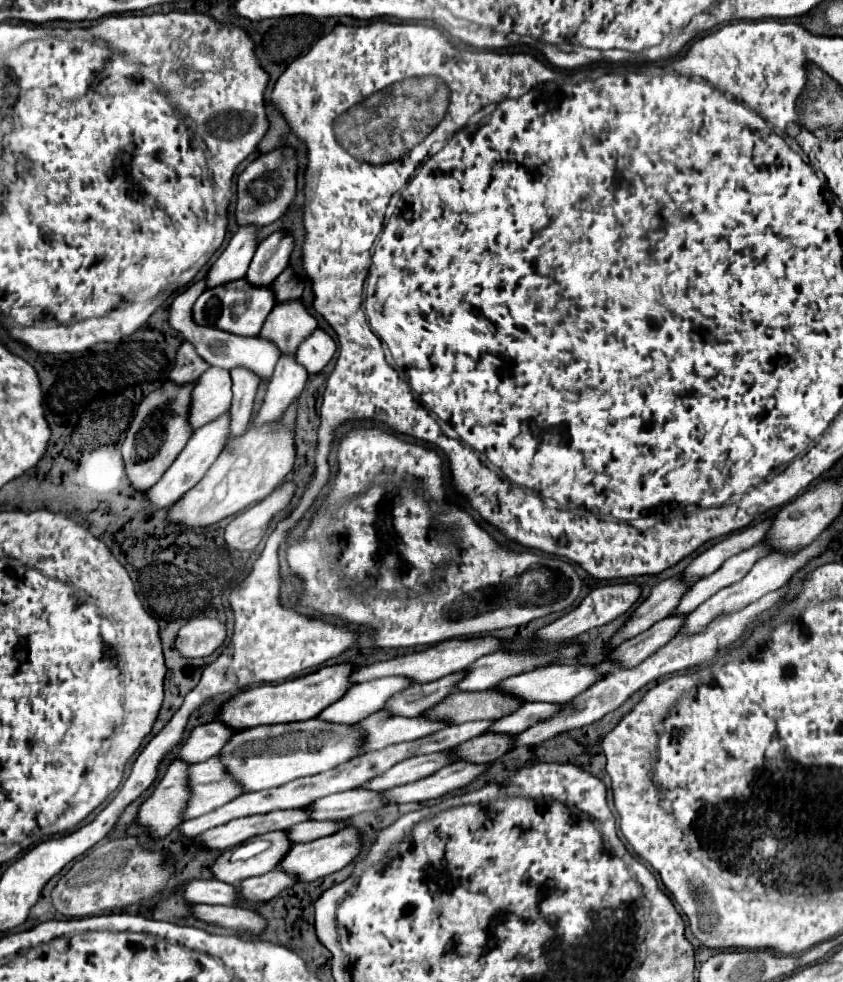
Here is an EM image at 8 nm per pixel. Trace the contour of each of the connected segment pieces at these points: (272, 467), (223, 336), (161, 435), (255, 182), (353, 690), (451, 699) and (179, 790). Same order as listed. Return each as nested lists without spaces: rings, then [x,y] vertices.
[[[297,402],[283,418],[283,432],[279,432],[279,436],[267,436],[267,432],[255,432],[253,428],[249,428],[247,436],[239,440],[239,448],[235,448],[235,452],[221,452],[205,478],[167,512],[167,522],[183,524],[187,528],[213,526],[269,496],[277,488],[277,484],[291,472],[295,462],[295,410]]]
[[[203,280],[195,282],[191,288],[187,288],[185,292],[181,292],[171,308],[169,308],[169,314],[167,314],[167,322],[173,330],[177,330],[183,340],[191,342],[197,350],[197,354],[209,364],[209,366],[217,366],[217,368],[223,368],[227,372],[235,370],[235,368],[245,368],[253,374],[259,376],[261,382],[269,382],[271,376],[273,376],[273,370],[275,370],[275,364],[279,360],[279,352],[275,352],[275,344],[267,344],[267,340],[259,340],[257,338],[243,338],[243,336],[231,336],[229,332],[219,332],[217,328],[203,328],[203,326],[197,326],[193,320],[191,320],[191,304],[199,298],[199,294],[203,292]]]
[[[165,382],[159,390],[147,394],[141,400],[141,404],[135,408],[135,416],[133,416],[133,422],[127,430],[127,434],[125,434],[125,442],[121,446],[121,452],[123,452],[123,460],[125,460],[127,478],[137,492],[147,492],[153,484],[157,484],[159,478],[165,474],[165,470],[181,454],[187,440],[191,438],[191,428],[187,428],[187,408],[191,406],[191,388],[193,388],[193,384],[189,384],[187,388],[175,388],[175,384]]]
[[[277,148],[269,154],[253,160],[237,176],[237,204],[235,204],[235,222],[239,226],[267,226],[283,216],[291,200],[295,198],[295,172],[297,162],[291,148]]]
[[[397,676],[355,684],[343,694],[341,700],[327,706],[317,718],[333,724],[355,724],[363,720],[363,716],[379,712],[395,692],[409,686],[411,684],[407,684],[407,680],[399,680]]]
[[[495,690],[469,692],[469,694],[455,692],[445,696],[433,708],[425,710],[423,716],[447,724],[463,724],[471,720],[499,720],[515,712],[515,708],[519,708],[521,704],[523,704],[521,700],[507,694],[499,694]]]
[[[171,762],[153,794],[137,810],[137,824],[155,840],[165,838],[183,822],[179,820],[179,812],[183,812],[183,800],[187,800],[187,788],[183,788],[183,772],[187,768],[189,764]]]

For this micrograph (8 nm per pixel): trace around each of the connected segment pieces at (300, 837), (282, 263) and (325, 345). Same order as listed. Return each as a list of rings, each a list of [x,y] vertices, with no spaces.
[[[305,820],[305,822],[299,822],[295,826],[291,826],[287,830],[287,838],[289,842],[297,844],[297,842],[311,842],[311,840],[317,840],[317,838],[323,838],[323,836],[329,836],[333,832],[337,832],[339,828],[345,828],[347,824],[343,822],[333,822],[333,820],[327,820],[327,824],[315,824],[313,820]]]
[[[281,232],[271,234],[257,246],[257,252],[247,270],[247,282],[255,288],[267,288],[273,280],[287,268],[293,250],[293,238],[281,236]]]
[[[315,330],[311,334],[311,338],[307,338],[301,346],[299,352],[295,354],[295,360],[309,372],[309,374],[319,374],[329,360],[335,354],[335,342],[333,338],[323,332],[323,330]]]

